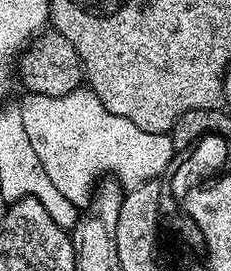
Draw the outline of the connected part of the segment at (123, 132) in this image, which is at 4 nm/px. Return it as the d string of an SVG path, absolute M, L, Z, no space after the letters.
M80 87L68 96L28 94L24 98L19 110L30 147L57 191L78 209L91 204L100 177L112 177L122 188L135 189L141 183L158 180L176 154L170 134L143 131L124 116L113 115L89 89Z

